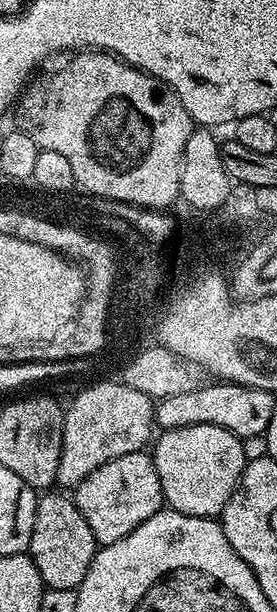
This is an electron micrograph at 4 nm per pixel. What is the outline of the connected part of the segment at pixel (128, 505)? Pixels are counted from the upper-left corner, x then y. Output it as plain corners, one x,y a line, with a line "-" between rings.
145,450
115,456
106,464
99,464
71,492
71,499
79,514
83,514
83,522
91,526
91,534
101,546
127,538
135,526
147,522
151,514
162,511
164,498
152,455

